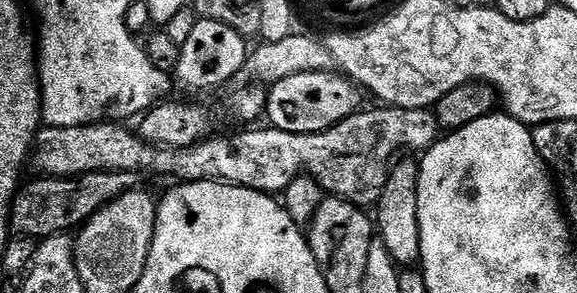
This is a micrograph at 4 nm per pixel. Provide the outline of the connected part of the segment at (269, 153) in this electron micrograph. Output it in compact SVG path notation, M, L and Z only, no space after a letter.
M378 107L379 109L367 109L347 117L341 123L337 123L333 127L329 127L320 133L290 133L289 131L281 131L274 127L266 127L267 129L255 129L259 127L247 127L244 133L235 133L232 137L218 137L212 136L206 141L199 141L196 145L190 145L184 149L168 149L161 145L148 145L138 132L126 129L123 125L103 125L104 123L92 123L89 125L78 125L77 127L43 127L35 134L35 144L31 150L29 158L30 164L35 164L35 173L45 177L80 177L86 173L96 173L97 171L129 171L130 173L157 173L161 177L175 177L176 182L182 183L184 181L222 181L228 185L240 185L246 189L252 189L258 193L266 193L268 195L279 195L285 187L289 187L289 183L293 183L293 179L301 176L312 177L317 179L317 183L323 188L324 194L340 197L349 203L359 206L361 209L370 210L372 207L378 205L381 199L381 191L385 191L385 179L389 179L389 171L391 170L393 162L396 160L398 149L419 149L418 151L426 151L435 144L437 138L440 136L441 130L438 121L435 120L434 112L431 109L396 109L394 107Z

